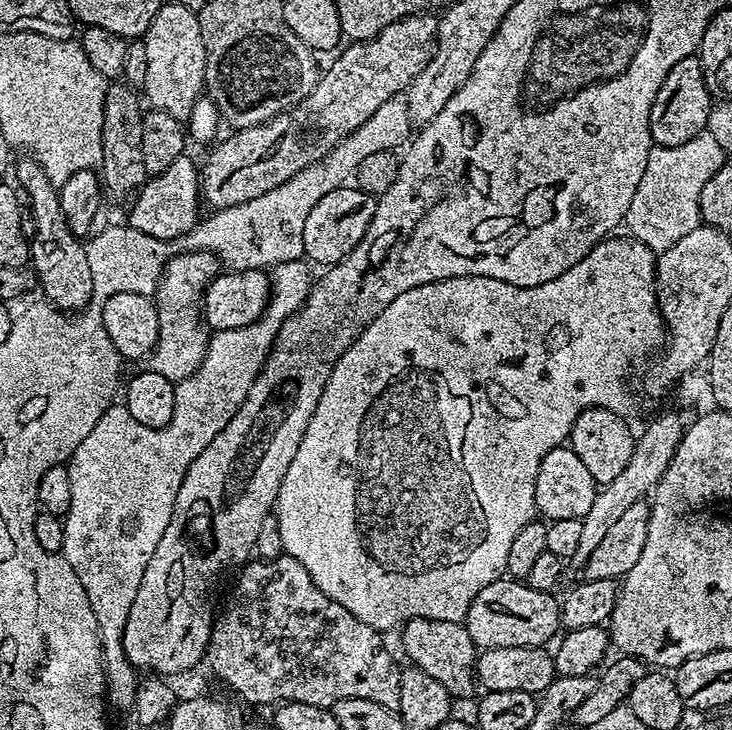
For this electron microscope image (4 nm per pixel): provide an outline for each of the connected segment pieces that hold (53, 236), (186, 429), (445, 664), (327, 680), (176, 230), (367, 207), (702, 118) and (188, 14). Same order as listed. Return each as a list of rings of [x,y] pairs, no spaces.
[[[20,160],[16,164],[15,161],[14,172],[16,168],[15,183],[26,197],[27,211],[34,214],[32,225],[36,232],[30,237],[30,268],[35,275],[39,291],[44,291],[43,299],[65,314],[75,314],[92,301],[88,250],[81,237],[73,234],[70,226],[66,226],[66,218],[62,218],[57,185],[52,184],[50,178],[46,178],[39,164],[26,162]]]
[[[298,259],[291,260],[285,264],[277,264],[275,268],[271,269],[270,288],[274,295],[269,299],[268,307],[265,308],[262,315],[260,315],[253,324],[247,324],[246,326],[235,328],[234,330],[216,332],[215,335],[209,339],[208,352],[202,358],[198,370],[194,370],[194,374],[190,374],[185,380],[181,380],[176,384],[176,393],[174,394],[174,418],[170,418],[170,422],[166,426],[162,426],[161,428],[142,426],[142,422],[134,422],[134,418],[130,418],[130,414],[123,403],[109,403],[107,407],[105,407],[102,418],[98,418],[98,422],[94,422],[94,430],[90,430],[90,434],[86,434],[86,438],[82,438],[82,442],[78,442],[74,454],[66,461],[68,477],[70,478],[70,510],[67,516],[63,517],[64,551],[62,555],[66,558],[66,562],[70,562],[74,574],[78,574],[78,582],[82,582],[82,590],[86,590],[86,598],[90,598],[90,606],[94,610],[94,618],[100,627],[100,648],[104,651],[104,660],[106,663],[106,696],[111,703],[113,700],[120,708],[131,709],[133,705],[135,705],[136,686],[138,683],[137,673],[134,671],[132,665],[129,664],[124,654],[124,627],[126,626],[126,620],[130,618],[130,610],[131,607],[134,606],[134,598],[138,594],[138,586],[142,586],[142,574],[146,570],[146,566],[150,562],[150,558],[154,554],[158,542],[162,542],[162,534],[166,534],[166,525],[170,523],[170,514],[174,510],[174,498],[178,498],[178,486],[182,486],[182,478],[186,474],[190,462],[194,462],[194,458],[198,458],[198,454],[202,454],[202,450],[206,450],[206,446],[210,446],[210,442],[214,439],[214,434],[218,434],[218,430],[222,430],[222,426],[226,426],[226,422],[230,422],[230,418],[234,418],[234,414],[242,406],[242,402],[248,393],[249,384],[254,382],[254,378],[260,372],[260,367],[263,366],[264,359],[267,358],[274,343],[274,333],[279,331],[279,326],[282,322],[280,308],[294,310],[303,304],[305,298],[307,298],[308,289],[310,287],[307,267],[309,268],[309,265],[305,263],[303,259]]]
[[[414,616],[399,629],[399,632],[400,644],[415,667],[430,674],[434,682],[442,682],[442,686],[446,686],[446,690],[454,698],[471,694],[472,688],[474,689],[478,649],[468,631],[464,629],[463,623],[455,620],[425,620],[422,616]]]
[[[287,554],[273,560],[252,558],[239,569],[238,575],[224,613],[212,621],[206,660],[212,663],[213,674],[229,684],[246,703],[276,706],[281,702],[302,702],[328,710],[339,700],[366,698],[383,708],[399,709],[402,668],[380,645],[381,633],[322,594],[302,562]]]
[[[185,154],[178,157],[162,174],[144,181],[139,192],[131,201],[132,213],[126,217],[131,227],[142,230],[142,234],[150,234],[150,238],[159,240],[176,240],[186,235],[201,219],[200,204],[202,205],[202,189],[198,175],[198,164]]]
[[[341,186],[330,190],[330,194],[326,194],[326,198],[318,198],[314,210],[310,210],[310,215],[307,216],[306,222],[302,226],[304,256],[313,265],[315,265],[314,263],[324,264],[323,266],[337,264],[362,240],[370,226],[375,209],[376,200],[361,188]]]
[[[699,55],[687,56],[682,58],[682,62],[674,62],[650,110],[648,125],[652,135],[651,143],[658,148],[669,148],[682,146],[682,142],[690,142],[690,138],[707,129],[713,103],[714,97],[708,92],[708,83],[702,74]]]
[[[178,2],[161,3],[154,22],[145,30],[142,37],[146,46],[146,78],[143,95],[157,112],[174,114],[174,118],[187,121],[194,106],[202,99],[205,91],[206,46],[202,46],[202,26],[199,15],[193,9]]]

